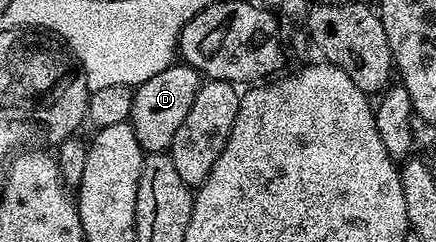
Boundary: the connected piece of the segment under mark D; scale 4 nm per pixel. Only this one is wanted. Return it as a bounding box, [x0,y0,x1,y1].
[128,64,202,154]

